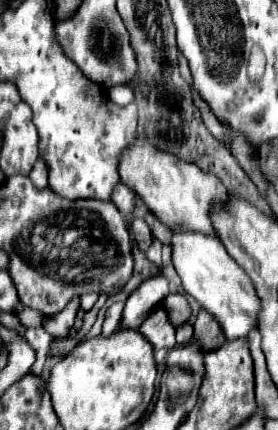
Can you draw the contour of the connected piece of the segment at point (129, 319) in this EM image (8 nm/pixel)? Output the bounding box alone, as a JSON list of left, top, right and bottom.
[121,274,169,330]

